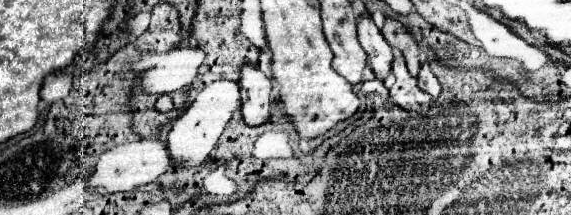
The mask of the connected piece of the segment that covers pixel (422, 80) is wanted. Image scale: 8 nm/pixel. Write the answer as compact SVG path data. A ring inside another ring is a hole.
M425 62L425 64L421 66L417 80L419 80L419 88L421 88L421 90L425 90L427 94L431 94L433 98L437 98L437 96L441 94L441 86L439 86L439 82L437 82L435 74L431 72L429 62Z

